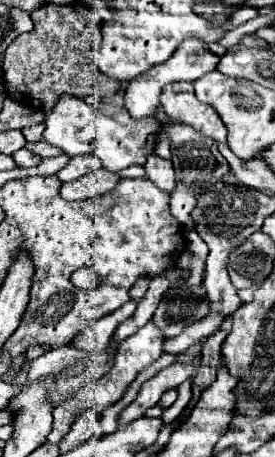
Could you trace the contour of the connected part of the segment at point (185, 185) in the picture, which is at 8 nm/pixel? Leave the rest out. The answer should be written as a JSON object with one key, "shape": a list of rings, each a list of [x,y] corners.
{"shape":[[[167,122],[163,124],[163,132],[171,138],[171,160],[177,178],[177,186],[171,194],[171,214],[181,222],[185,230],[193,230],[195,222],[191,220],[191,212],[195,208],[195,196],[199,196],[199,192],[211,192],[211,188],[215,188],[215,184],[221,182],[223,176],[229,172],[229,164],[217,150],[215,140],[203,136],[187,124]]]}

